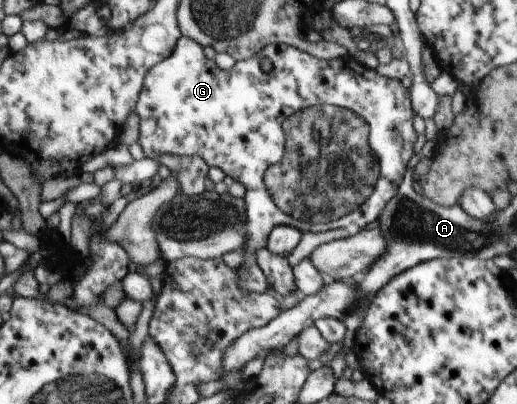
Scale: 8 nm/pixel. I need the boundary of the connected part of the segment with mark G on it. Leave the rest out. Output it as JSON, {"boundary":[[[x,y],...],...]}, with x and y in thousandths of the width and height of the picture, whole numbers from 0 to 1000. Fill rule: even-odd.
{"boundary":[[[348,89],[331,139],[304,156],[300,168],[284,183],[271,230],[271,248],[265,250],[263,275],[267,292],[267,344],[265,351],[286,394],[302,394],[311,381],[331,386],[385,386],[402,411],[420,411],[429,426],[447,436],[453,450],[460,450],[472,465],[470,515],[474,522],[472,579],[478,582],[478,599],[468,609],[468,646],[456,663],[456,700],[472,725],[505,728],[518,718],[518,696],[511,671],[503,666],[495,646],[495,626],[515,606],[516,589],[528,564],[536,559],[567,559],[582,579],[598,572],[603,577],[627,574],[644,567],[662,567],[675,557],[706,567],[725,552],[733,527],[754,490],[768,480],[772,453],[783,426],[783,406],[799,381],[797,356],[807,347],[795,317],[799,277],[797,257],[791,257],[787,223],[776,213],[776,200],[754,196],[733,186],[721,166],[710,166],[694,156],[687,144],[675,141],[669,156],[656,151],[638,153],[613,146],[590,126],[574,124],[571,116],[538,109],[511,114],[491,141],[472,151],[455,151],[447,168],[424,171],[410,146],[393,136],[391,119],[373,97]],[[505,149],[520,149],[524,171],[509,178]]]}

